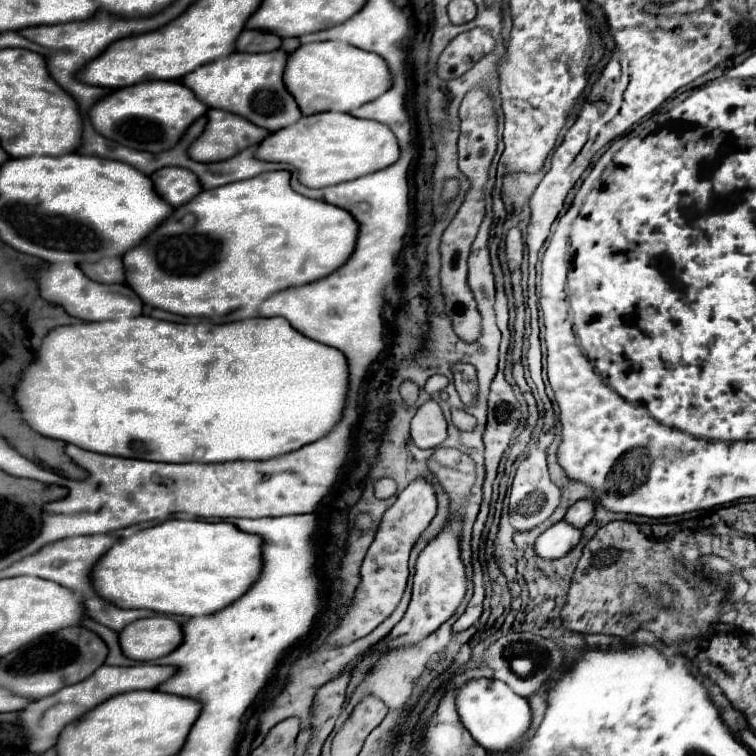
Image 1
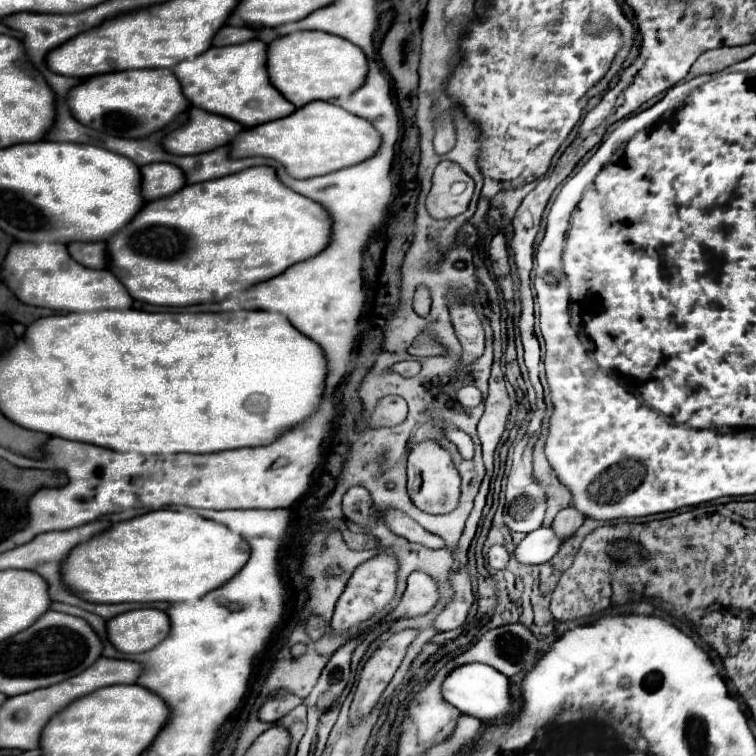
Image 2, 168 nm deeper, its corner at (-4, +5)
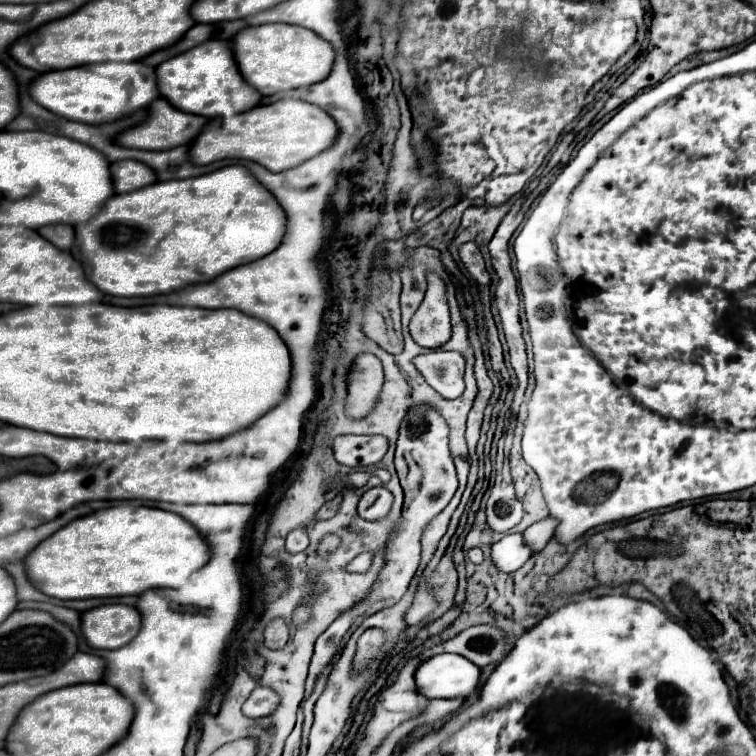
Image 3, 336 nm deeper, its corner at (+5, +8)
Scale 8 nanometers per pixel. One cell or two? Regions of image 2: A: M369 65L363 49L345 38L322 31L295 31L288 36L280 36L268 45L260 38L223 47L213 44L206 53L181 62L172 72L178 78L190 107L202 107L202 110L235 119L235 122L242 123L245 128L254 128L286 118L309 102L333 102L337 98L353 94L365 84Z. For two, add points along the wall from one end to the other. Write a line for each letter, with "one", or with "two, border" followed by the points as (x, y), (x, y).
A: two, border (268, 45), (267, 73), (269, 80), (296, 108)

